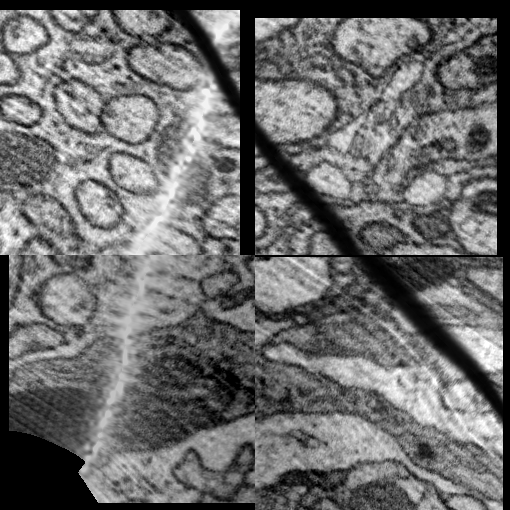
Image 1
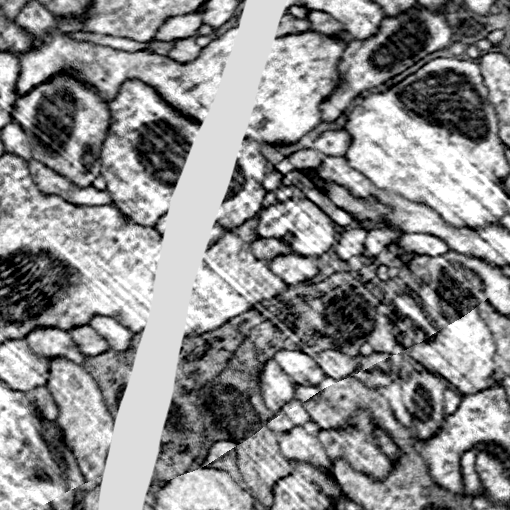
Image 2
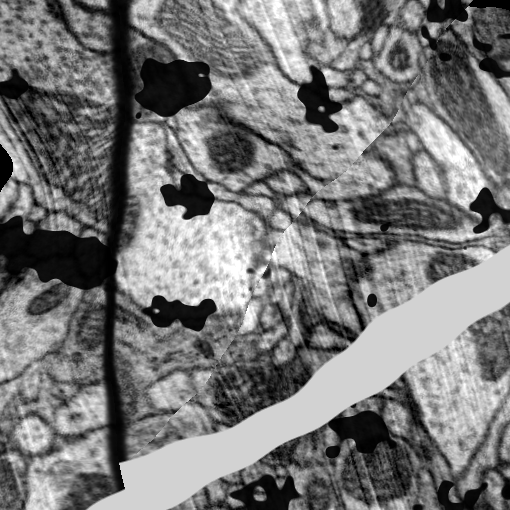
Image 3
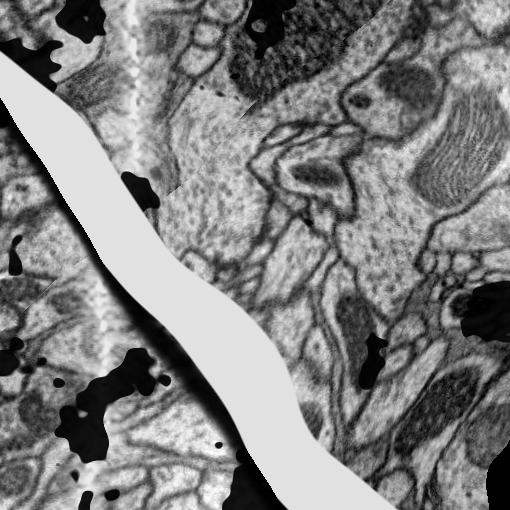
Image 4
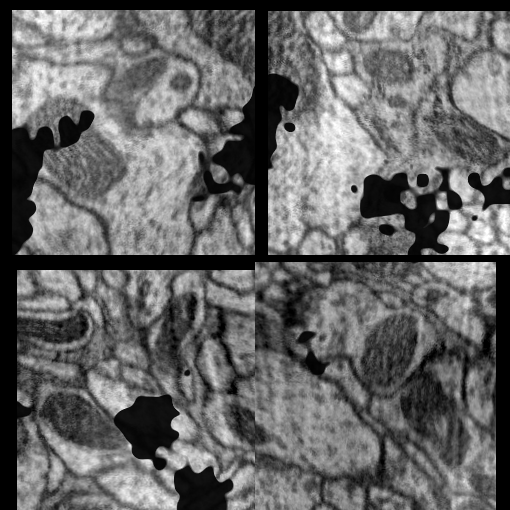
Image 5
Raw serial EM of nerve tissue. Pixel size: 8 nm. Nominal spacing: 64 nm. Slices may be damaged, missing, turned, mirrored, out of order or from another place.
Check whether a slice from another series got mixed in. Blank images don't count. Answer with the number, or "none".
1

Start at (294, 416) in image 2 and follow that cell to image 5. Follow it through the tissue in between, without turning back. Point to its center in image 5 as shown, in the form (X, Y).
(481, 230)

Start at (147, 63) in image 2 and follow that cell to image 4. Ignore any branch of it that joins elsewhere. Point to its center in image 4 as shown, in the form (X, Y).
(401, 189)

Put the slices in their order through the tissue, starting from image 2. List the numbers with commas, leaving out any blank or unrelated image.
2, 3, 4, 5

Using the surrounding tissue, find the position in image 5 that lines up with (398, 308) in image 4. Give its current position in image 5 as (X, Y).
(133, 327)

